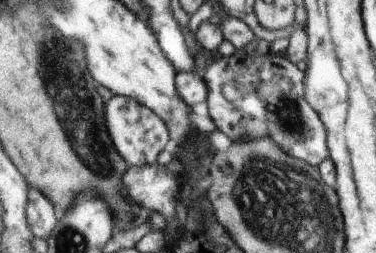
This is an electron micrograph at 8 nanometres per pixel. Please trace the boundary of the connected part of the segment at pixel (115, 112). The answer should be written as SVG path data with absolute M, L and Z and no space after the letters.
M114 96L106 105L106 124L113 145L129 166L156 165L160 155L172 147L170 129L152 109L130 97Z

